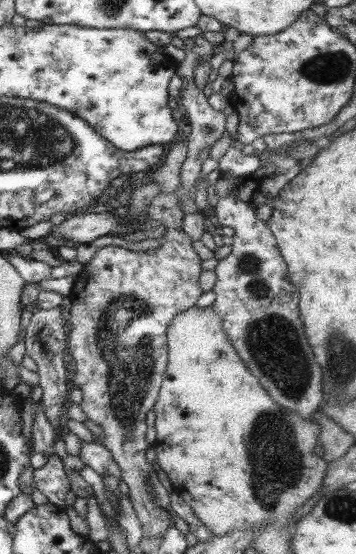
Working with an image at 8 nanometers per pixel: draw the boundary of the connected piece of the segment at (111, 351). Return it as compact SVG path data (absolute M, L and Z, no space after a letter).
M190 79L190 81L185 81L184 87L178 97L178 103L180 108L184 111L186 117L188 117L188 123L190 124L190 133L188 137L185 139L185 143L187 145L187 158L183 161L181 167L181 185L180 192L174 192L170 196L163 196L157 198L155 200L155 211L153 208L150 207L147 209L147 220L146 225L148 228L158 227L163 225L166 229L166 234L162 237L164 239L164 244L156 249L149 249L151 252L147 251L133 251L127 248L122 248L121 246L116 245L108 245L102 248L99 248L96 253L91 256L90 262L87 262L83 265L83 268L76 276L76 281L74 282L74 287L70 293L71 303L72 306L69 308L69 312L71 315L70 318L70 325L72 325L72 329L70 329L70 333L68 333L68 349L70 355L72 355L74 359L74 363L76 363L76 373L72 373L72 381L74 381L74 385L80 389L83 393L82 402L80 402L80 407L83 409L84 413L87 415L87 419L93 421L95 424L100 425L104 434L104 441L102 445L110 451L110 455L112 455L112 459L118 463L118 467L120 467L120 471L122 471L123 476L121 477L121 481L123 481L128 488L130 489L130 493L128 494L128 498L132 506L137 513L137 517L142 523L143 527L143 537L142 538L151 538L157 535L162 535L164 530L171 526L174 523L171 518L170 514L168 514L168 510L170 509L170 494L168 491L162 486L160 483L157 470L158 468L153 463L149 463L146 458L146 452L149 449L149 443L146 442L146 434L148 431L148 427L146 424L146 413L153 409L153 405L156 403L156 398L158 397L163 379L165 378L165 373L167 372L167 363L168 363L168 347L167 347L167 327L171 324L172 319L174 319L175 315L178 315L181 311L189 310L191 307L196 306L196 301L200 299L200 295L204 293L202 287L200 286L200 273L202 273L202 259L198 256L198 253L194 250L192 246L193 239L186 235L186 233L182 232L182 218L183 218L183 211L178 207L180 205L181 199L183 199L183 195L180 193L184 193L184 191L189 191L189 189L195 185L198 177L200 177L201 167L204 163L200 161L199 155L200 152L207 147L207 145L212 145L215 141L218 141L222 137L222 134L226 130L226 115L222 113L222 111L218 111L210 102L209 102L209 92L205 92L200 90L200 88L196 87L196 82L194 79Z

